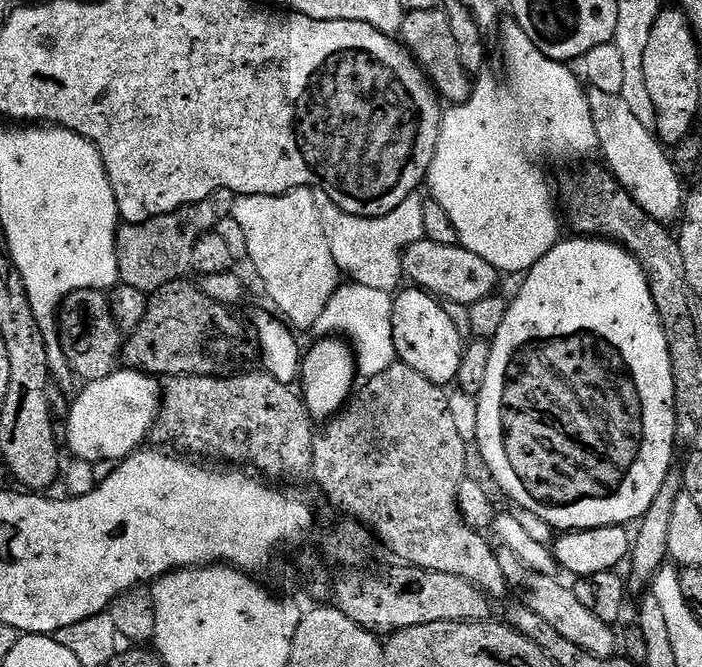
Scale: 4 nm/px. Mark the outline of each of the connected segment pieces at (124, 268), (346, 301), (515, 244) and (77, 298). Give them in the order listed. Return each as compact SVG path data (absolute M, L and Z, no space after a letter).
M220 188L202 198L202 202L188 204L170 214L150 218L141 224L121 223L116 229L120 283L134 286L134 290L153 294L167 283L185 279L192 272L192 263L187 260L188 255L207 232L217 231L221 222L231 217L236 198L236 193L229 188Z
M345 283L337 288L330 302L326 304L326 309L316 323L315 333L348 339L354 347L359 375L364 378L377 376L398 358L393 338L393 299L393 295L386 291Z
M515 19L506 20L499 25L498 33L500 44L504 47L504 60L508 63L508 84L492 84L488 89L477 87L468 103L449 107L441 115L438 146L428 171L426 188L432 191L429 192L431 199L436 200L446 214L450 214L454 230L458 230L461 248L490 262L497 273L526 274L562 236L562 216L556 213L557 197L556 200L552 197L548 176L536 160L543 156L576 160L579 156L595 153L598 141L588 94L579 75L573 69L571 72L567 63L551 60L542 54Z
M101 289L71 292L60 305L58 331L60 345L73 377L81 376L81 381L84 382L101 380L121 367L121 349L124 347L125 337L112 313L112 301Z

